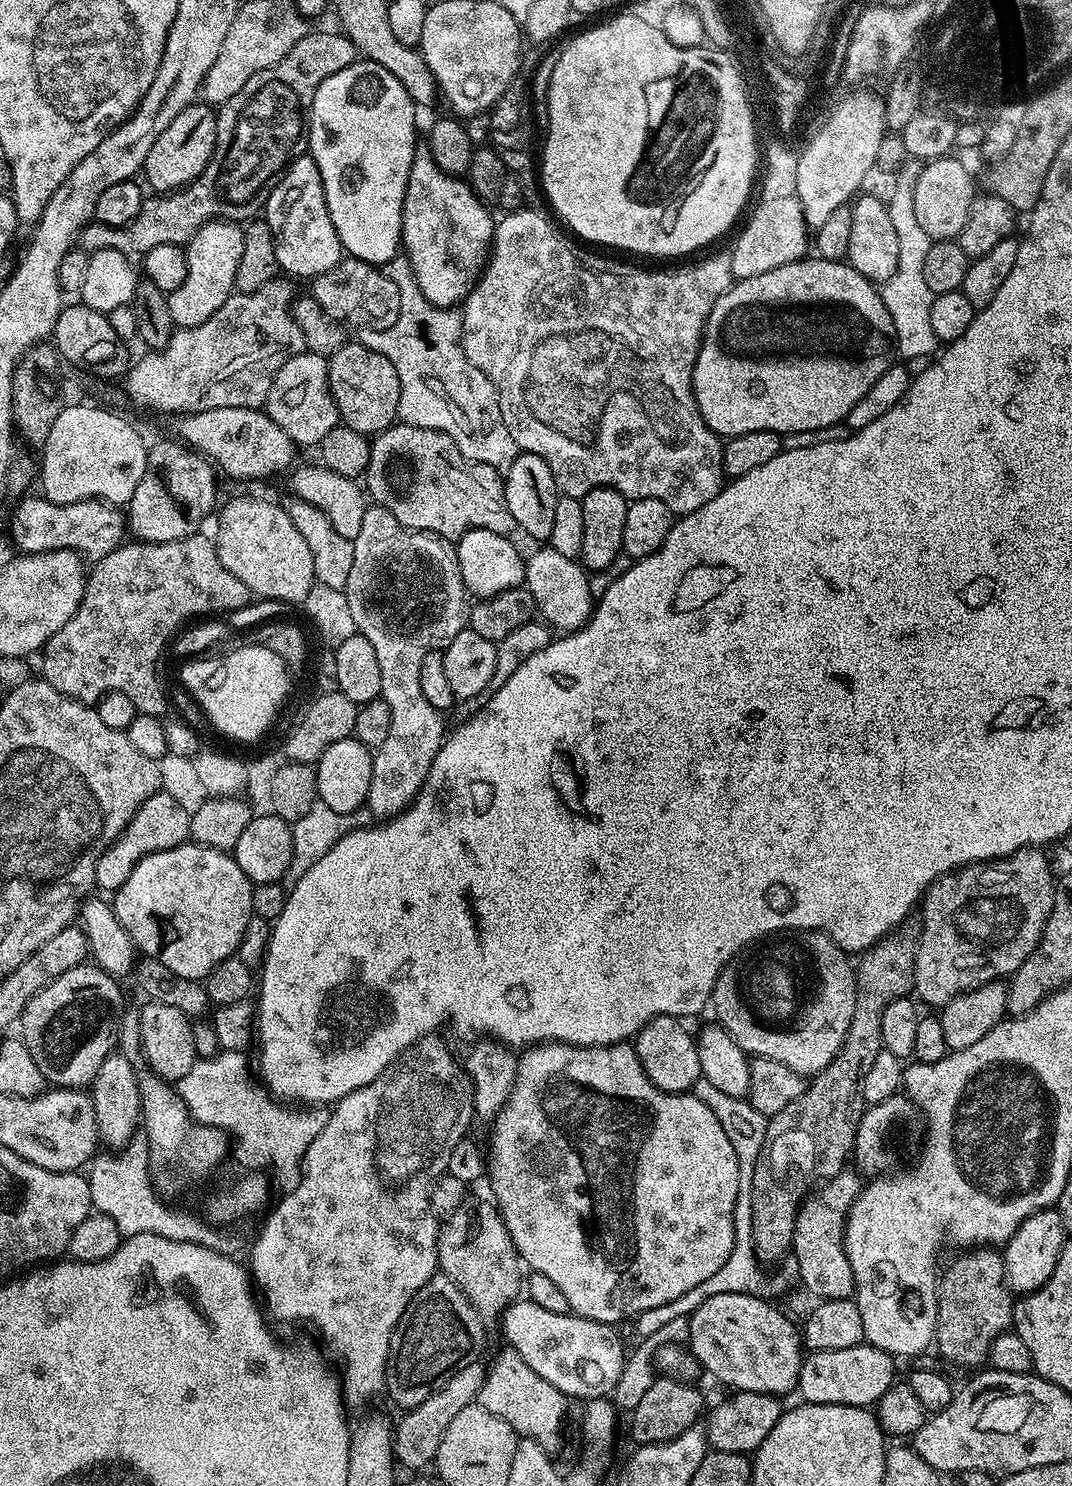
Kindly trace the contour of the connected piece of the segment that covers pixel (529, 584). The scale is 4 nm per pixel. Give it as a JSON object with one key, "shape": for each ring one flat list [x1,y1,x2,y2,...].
{"shape":[[540,546,537,552,527,553,524,561,524,584,534,594,536,611,543,623,557,633,577,632,592,617,594,599,588,585,589,573,583,564,558,554,558,550]]}

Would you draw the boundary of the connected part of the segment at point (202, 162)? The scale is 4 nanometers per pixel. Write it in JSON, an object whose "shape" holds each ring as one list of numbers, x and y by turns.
{"shape":[[193,102,185,106,182,114,158,134,158,142,146,154,146,162,142,176,148,179,147,187,156,194,177,192,192,184,206,170,206,162,216,145,216,113,217,109,207,102]]}

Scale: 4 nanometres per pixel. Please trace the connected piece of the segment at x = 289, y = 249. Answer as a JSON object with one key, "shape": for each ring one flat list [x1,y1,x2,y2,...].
{"shape":[[311,154,299,156,284,171,262,209,262,216,270,226,276,263,281,273,289,272,284,273,289,277,315,278,326,274,326,270,340,263,340,239,334,230,334,222,330,222,330,210,326,206,318,162,314,162]]}

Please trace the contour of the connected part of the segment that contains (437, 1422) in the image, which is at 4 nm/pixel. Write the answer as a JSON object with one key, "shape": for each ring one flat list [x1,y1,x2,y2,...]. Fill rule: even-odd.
{"shape":[[480,1360,468,1361,463,1367,452,1375,446,1383,435,1391,430,1398,420,1403,418,1406,407,1409,401,1416,402,1420,394,1430,393,1452,395,1461,408,1470,420,1470,435,1461,438,1446,441,1444,441,1436,446,1427,450,1426,450,1421,465,1408,473,1403,478,1397,485,1381,487,1367]]}

